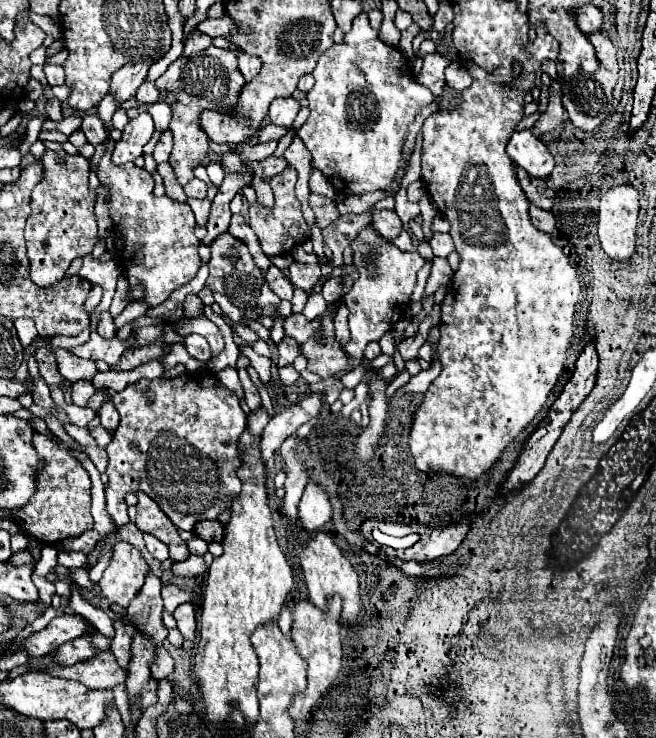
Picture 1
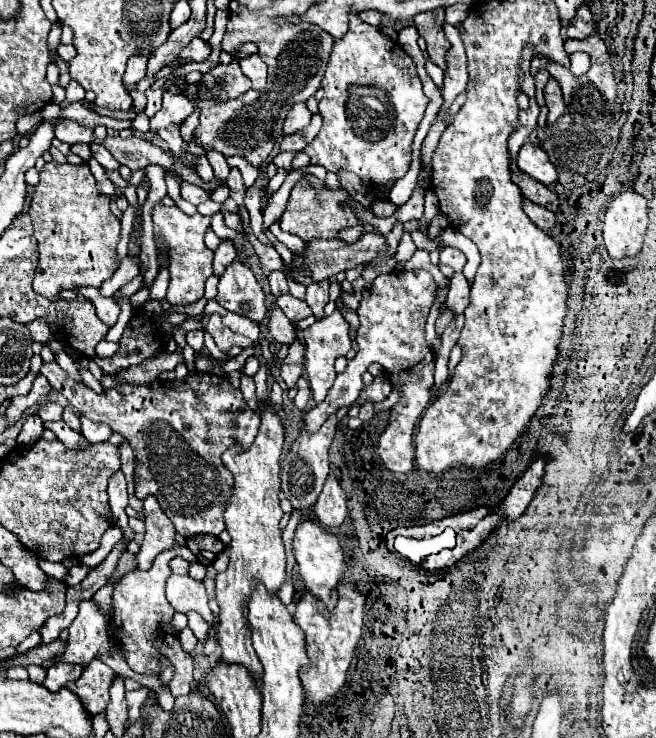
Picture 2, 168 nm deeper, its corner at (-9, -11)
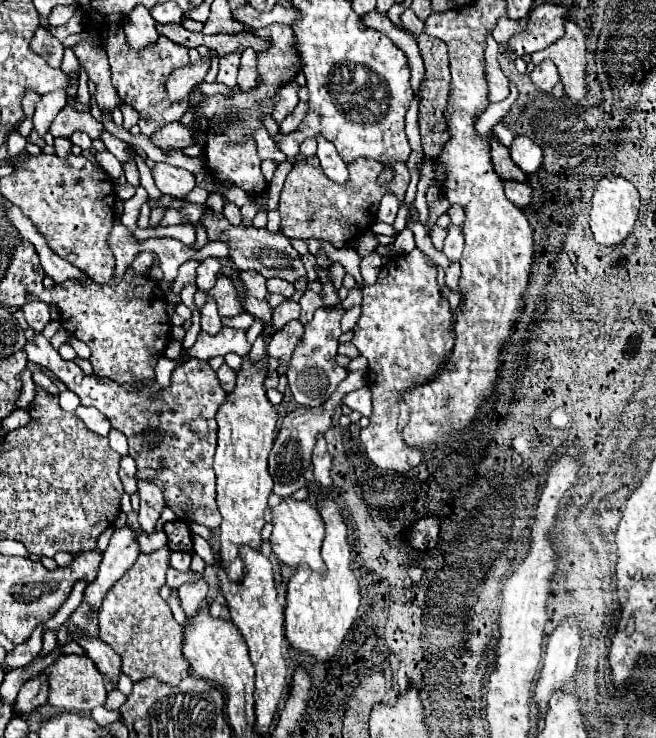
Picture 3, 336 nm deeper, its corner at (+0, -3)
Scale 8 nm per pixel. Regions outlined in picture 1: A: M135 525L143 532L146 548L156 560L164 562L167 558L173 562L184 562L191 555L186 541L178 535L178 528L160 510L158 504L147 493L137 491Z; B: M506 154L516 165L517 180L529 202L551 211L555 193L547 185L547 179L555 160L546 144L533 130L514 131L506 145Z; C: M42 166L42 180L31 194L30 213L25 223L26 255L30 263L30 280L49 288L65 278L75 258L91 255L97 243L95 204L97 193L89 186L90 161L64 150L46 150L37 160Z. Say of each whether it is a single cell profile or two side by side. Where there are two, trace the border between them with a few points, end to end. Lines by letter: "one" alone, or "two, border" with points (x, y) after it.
A: two, border (143, 535), (151, 534), (157, 537), (167, 547), (169, 557)
B: two, border (516, 166), (522, 167), (534, 177), (546, 179)
C: one

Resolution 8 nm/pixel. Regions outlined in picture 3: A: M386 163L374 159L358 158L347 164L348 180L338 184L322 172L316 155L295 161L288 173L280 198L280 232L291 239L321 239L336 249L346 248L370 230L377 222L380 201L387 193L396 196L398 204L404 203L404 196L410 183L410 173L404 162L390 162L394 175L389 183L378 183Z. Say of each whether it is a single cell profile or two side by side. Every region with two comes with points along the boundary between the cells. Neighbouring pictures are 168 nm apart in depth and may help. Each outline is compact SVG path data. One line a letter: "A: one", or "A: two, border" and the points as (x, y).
A: one

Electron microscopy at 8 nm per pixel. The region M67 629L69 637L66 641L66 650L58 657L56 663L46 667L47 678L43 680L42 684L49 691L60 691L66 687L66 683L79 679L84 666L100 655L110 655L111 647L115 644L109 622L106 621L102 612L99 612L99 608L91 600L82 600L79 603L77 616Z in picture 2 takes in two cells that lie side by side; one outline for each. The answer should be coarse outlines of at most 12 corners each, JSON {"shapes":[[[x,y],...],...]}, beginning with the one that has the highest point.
{"shapes":[[[91,600],[79,603],[58,662],[86,666],[110,655],[109,622]],[[56,662],[46,667],[43,685],[60,691],[79,679],[84,666]]]}

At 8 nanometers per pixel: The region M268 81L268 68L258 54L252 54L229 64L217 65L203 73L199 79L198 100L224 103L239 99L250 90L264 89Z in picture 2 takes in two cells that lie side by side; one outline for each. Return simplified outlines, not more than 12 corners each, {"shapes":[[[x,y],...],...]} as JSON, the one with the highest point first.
{"shapes":[[[258,54],[238,60],[252,90],[264,89],[268,68]],[[238,60],[213,67],[198,83],[198,100],[215,104],[252,90]]]}

